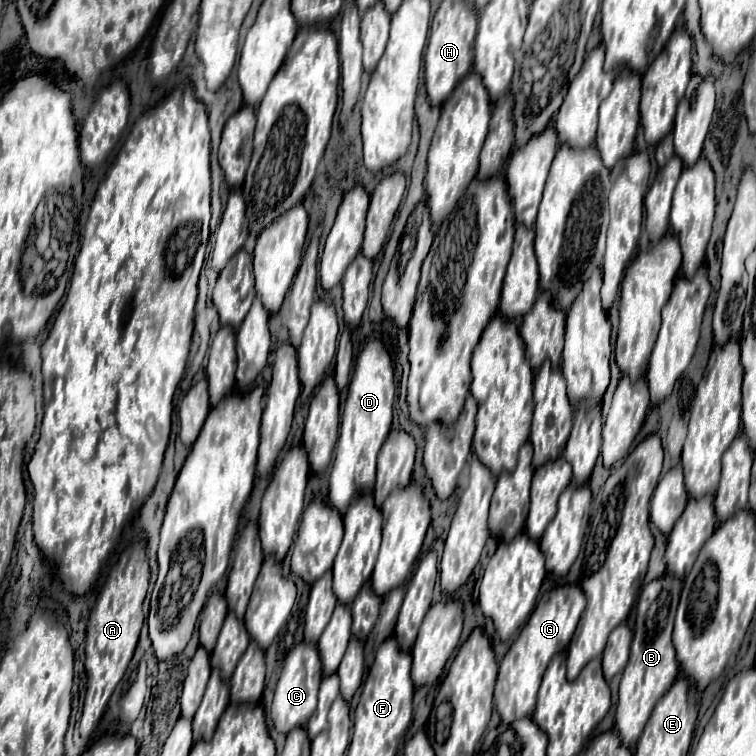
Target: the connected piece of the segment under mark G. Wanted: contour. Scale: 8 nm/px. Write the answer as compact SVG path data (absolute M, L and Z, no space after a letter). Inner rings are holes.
M564 585L549 592L548 600L540 599L537 608L533 610L529 622L523 626L517 640L511 644L509 652L499 664L499 676L495 686L495 704L503 720L513 722L533 712L537 690L541 686L543 672L553 658L553 654L561 652L579 622L579 616L585 609L585 595L580 585Z

